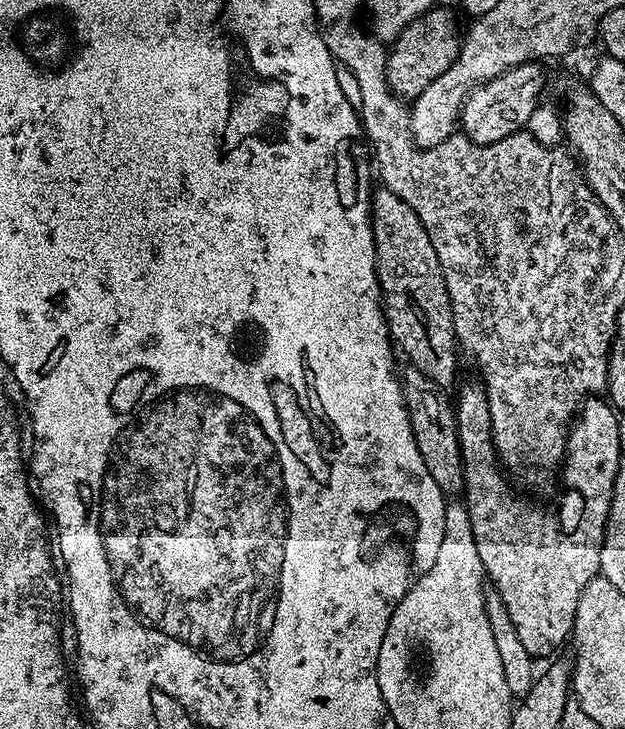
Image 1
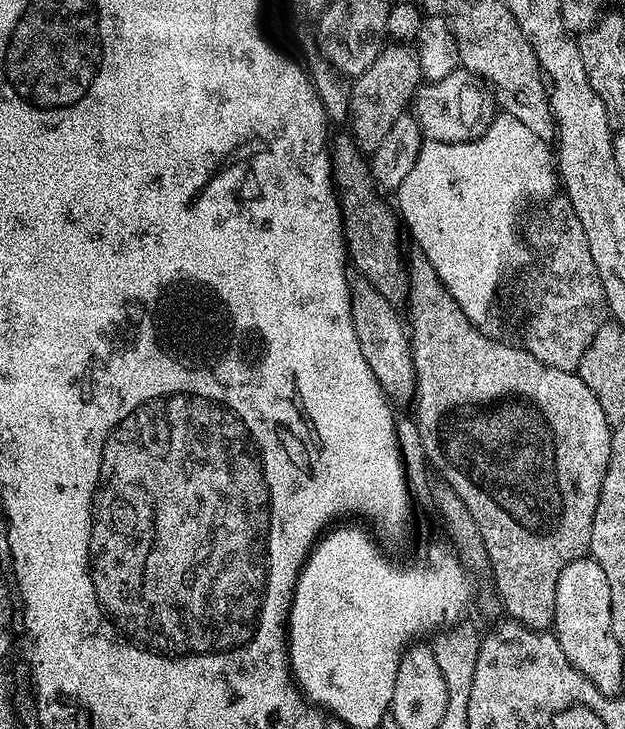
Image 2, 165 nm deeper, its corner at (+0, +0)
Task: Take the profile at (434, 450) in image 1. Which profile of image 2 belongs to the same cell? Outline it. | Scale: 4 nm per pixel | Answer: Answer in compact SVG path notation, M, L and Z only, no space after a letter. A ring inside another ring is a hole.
M360 282L357 285L352 288L352 302L362 356L366 358L370 370L374 370L374 378L378 378L382 390L397 405L408 404L411 400L413 403L418 392L418 381L409 329L405 321L403 324L399 314L392 309L395 308L393 301L382 298L382 294L378 294L378 290L374 290L369 284Z

